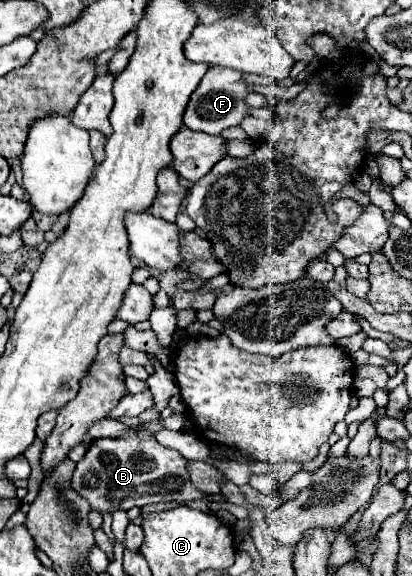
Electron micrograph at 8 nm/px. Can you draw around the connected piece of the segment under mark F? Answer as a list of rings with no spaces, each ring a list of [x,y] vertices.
[[[212,66],[208,68],[208,72],[204,74],[202,82],[198,84],[198,88],[194,90],[194,94],[190,96],[186,114],[184,114],[184,126],[196,132],[204,132],[204,134],[218,134],[224,128],[230,126],[240,126],[240,122],[248,116],[248,106],[244,102],[244,98],[250,94],[248,84],[244,82],[242,76],[236,78],[236,82],[226,82],[226,78],[218,78],[218,72],[212,74]]]

